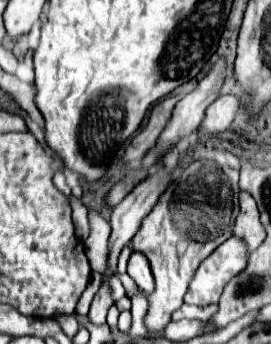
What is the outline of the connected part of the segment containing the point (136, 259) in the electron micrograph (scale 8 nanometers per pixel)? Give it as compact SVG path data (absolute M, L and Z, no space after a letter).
M136 250L132 252L132 256L128 260L128 274L136 282L136 286L142 288L146 294L150 294L154 290L154 278L150 272L150 264L142 252L136 252Z

